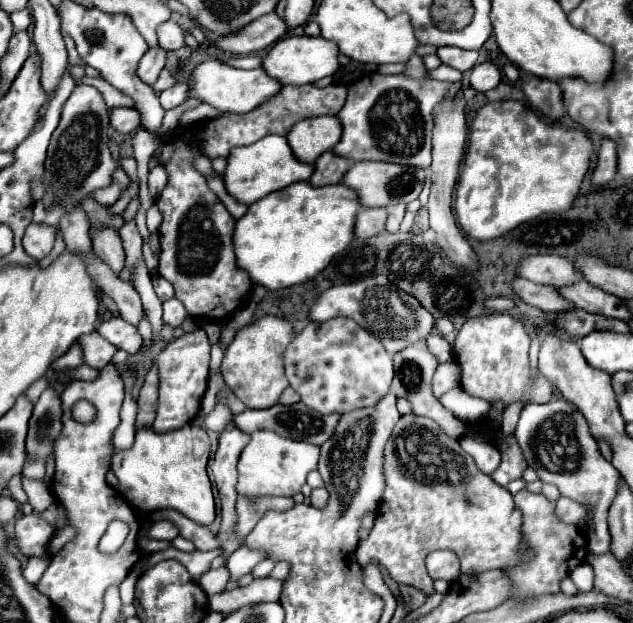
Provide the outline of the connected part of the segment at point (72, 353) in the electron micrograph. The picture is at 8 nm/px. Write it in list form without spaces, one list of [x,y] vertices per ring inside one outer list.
[[[73,344],[69,352],[65,352],[61,358],[57,358],[53,362],[53,370],[61,372],[61,370],[67,370],[67,368],[75,368],[79,364],[81,364],[81,348],[79,348],[79,344]]]

